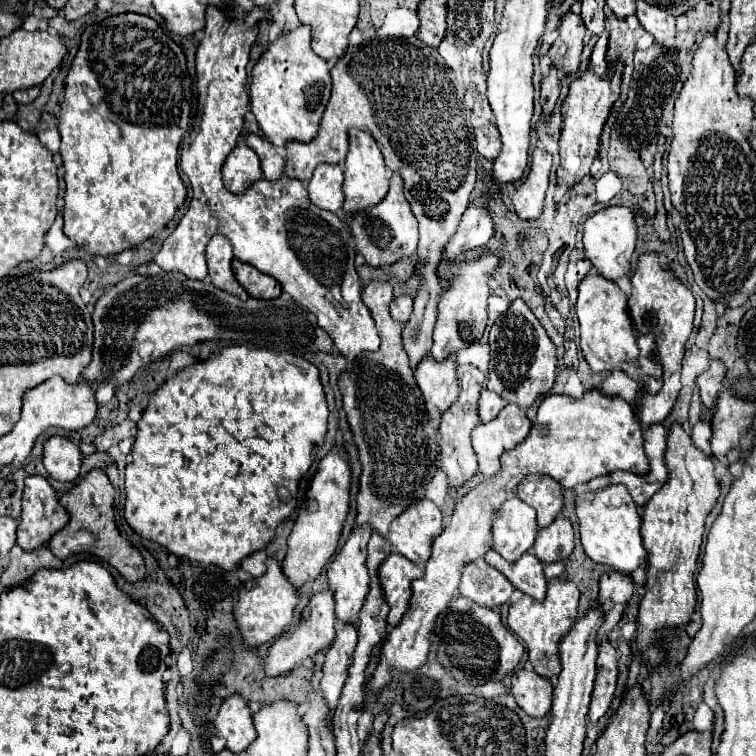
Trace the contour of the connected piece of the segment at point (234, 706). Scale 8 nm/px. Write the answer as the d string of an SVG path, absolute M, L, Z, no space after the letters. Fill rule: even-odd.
M240 695L226 697L218 709L214 721L216 735L226 739L226 747L232 753L244 753L248 745L256 739L256 729L252 725L252 711Z

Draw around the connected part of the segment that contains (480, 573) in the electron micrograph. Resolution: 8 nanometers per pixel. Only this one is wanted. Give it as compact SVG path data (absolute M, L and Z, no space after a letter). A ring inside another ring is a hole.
M476 559L464 567L460 591L462 597L488 609L496 609L510 599L514 585L484 559Z

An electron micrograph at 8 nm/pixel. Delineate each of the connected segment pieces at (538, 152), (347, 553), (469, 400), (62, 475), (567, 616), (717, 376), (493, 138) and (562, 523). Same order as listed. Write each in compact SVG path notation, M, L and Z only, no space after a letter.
M534 149L530 171L512 195L512 203L520 219L540 217L544 207L544 193L548 189L550 167L552 167L552 155L544 149Z
M354 525L342 551L328 565L328 583L330 583L330 589L334 591L334 601L336 601L336 619L340 619L346 625L358 623L358 613L364 605L364 599L368 597L368 583L370 583L370 575L368 575L368 567L366 567L368 539L370 539L370 529Z
M464 365L464 367L458 367L458 383L460 383L460 395L458 395L456 403L452 403L452 407L448 407L448 411L444 411L442 423L440 423L440 451L442 451L440 457L442 457L442 469L448 475L452 493L464 481L468 481L476 473L476 469L478 469L476 453L474 453L472 441L470 441L470 433L480 423L478 421L478 397L480 397L480 389L486 383L486 375L480 373L476 367Z
M50 437L44 443L42 453L44 467L48 475L56 481L74 481L80 475L80 449L70 439L64 437Z
M552 579L548 583L548 595L544 603L538 603L524 595L518 603L510 605L508 611L508 627L516 633L518 639L522 639L528 645L528 655L534 671L546 679L560 673L560 659L558 659L558 645L562 637L570 631L570 627L576 621L576 609L578 609L580 591L570 581Z
M710 361L710 367L706 373L702 373L696 383L700 389L700 399L702 403L712 409L716 405L716 397L722 391L722 383L724 383L724 375L726 375L726 367L720 361Z
M488 123L488 125L482 125L476 129L474 133L474 139L476 139L476 149L482 157L494 161L498 157L498 151L500 151L500 133L498 129Z
M566 517L554 519L552 525L538 531L534 543L534 555L542 563L558 563L572 555L574 549L574 527Z

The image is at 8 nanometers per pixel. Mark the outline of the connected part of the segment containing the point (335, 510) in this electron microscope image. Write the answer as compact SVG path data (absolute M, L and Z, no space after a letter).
M336 447L336 451L330 451L326 457L320 459L318 471L306 493L306 503L300 509L300 515L288 537L288 553L282 563L286 577L294 587L304 589L306 583L314 581L322 573L324 565L334 555L340 541L342 525L350 509L350 479L352 471L344 447Z

